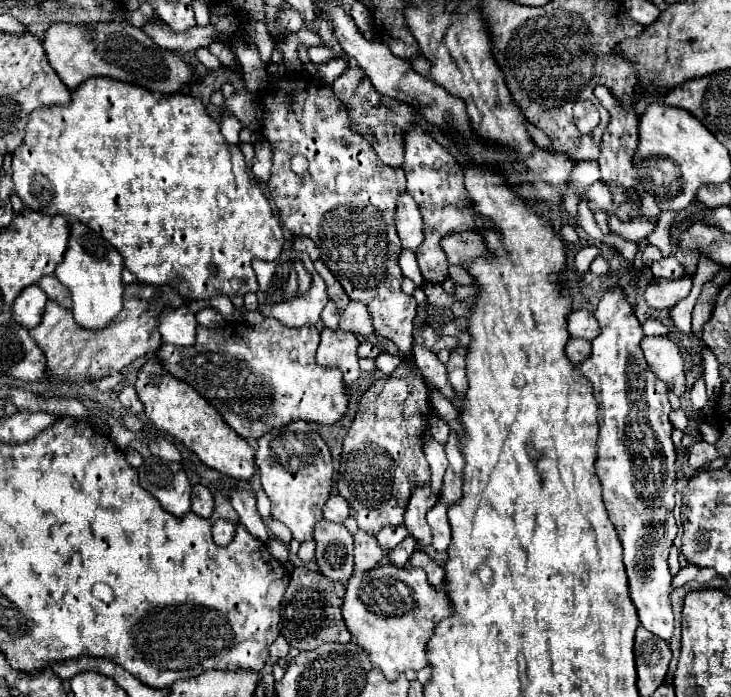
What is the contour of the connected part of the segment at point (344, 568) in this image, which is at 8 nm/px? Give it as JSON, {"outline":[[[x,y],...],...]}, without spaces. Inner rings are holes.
{"outline":[[[320,520],[314,528],[314,542],[318,570],[330,580],[346,582],[354,570],[352,534],[344,524]]]}

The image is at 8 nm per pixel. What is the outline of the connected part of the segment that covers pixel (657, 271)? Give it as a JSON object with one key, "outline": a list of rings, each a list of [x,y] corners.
{"outline":[[[674,256],[670,258],[662,258],[660,262],[652,264],[652,274],[656,278],[670,278],[670,280],[678,280],[682,276],[686,276],[686,266],[680,264]]]}

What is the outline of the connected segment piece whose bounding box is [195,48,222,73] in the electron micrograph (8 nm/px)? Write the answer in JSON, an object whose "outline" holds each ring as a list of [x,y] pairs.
{"outline":[[[199,48],[195,51],[195,56],[206,68],[211,71],[211,73],[220,70],[222,67],[218,58],[211,54],[208,48]]]}

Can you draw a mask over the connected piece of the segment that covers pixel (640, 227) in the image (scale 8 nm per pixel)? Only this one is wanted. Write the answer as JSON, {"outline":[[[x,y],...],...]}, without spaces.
{"outline":[[[615,215],[608,216],[608,228],[612,234],[624,238],[624,240],[642,240],[642,236],[648,236],[654,231],[654,226],[658,218],[635,218],[631,221],[623,222]]]}

